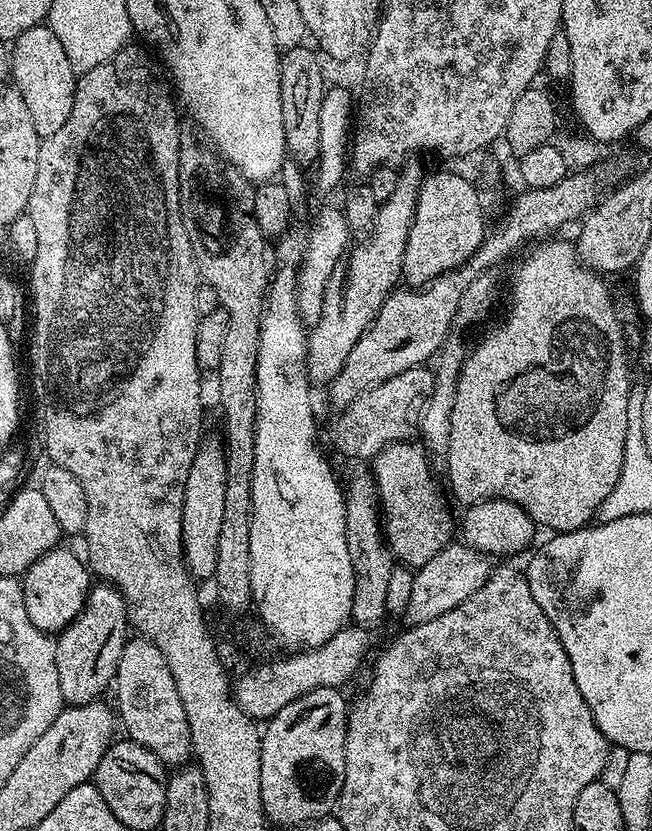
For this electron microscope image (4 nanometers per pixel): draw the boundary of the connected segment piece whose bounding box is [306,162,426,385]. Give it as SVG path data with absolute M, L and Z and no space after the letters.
M416 162L403 165L394 194L378 204L376 217L367 237L368 245L365 248L353 247L347 253L346 266L336 268L326 286L322 314L318 322L311 325L306 336L308 379L313 385L327 385L340 373L346 362L346 354L354 350L354 342L362 338L362 334L378 314L382 302L386 302L386 298L401 283L402 254L406 254L406 238L410 238L416 199L426 175L425 169L412 163Z

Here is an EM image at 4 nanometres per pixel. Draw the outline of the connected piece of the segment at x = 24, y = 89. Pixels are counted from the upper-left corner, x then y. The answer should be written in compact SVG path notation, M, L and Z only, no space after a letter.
M47 23L34 26L11 41L10 80L15 91L22 94L22 102L26 102L26 111L34 121L34 130L38 130L42 138L55 134L66 118L70 118L77 75L70 66L70 58L66 58L66 50L62 50L62 42L58 42L58 34L54 34Z

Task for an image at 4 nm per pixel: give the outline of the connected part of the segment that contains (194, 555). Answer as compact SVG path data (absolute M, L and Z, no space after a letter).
M201 443L194 454L186 494L182 498L182 542L184 565L197 582L211 581L218 566L218 534L222 534L222 513L226 507L226 458L219 443Z

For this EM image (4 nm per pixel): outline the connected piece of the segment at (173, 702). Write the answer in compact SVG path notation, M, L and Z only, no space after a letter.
M143 638L129 639L122 650L122 658L118 658L118 670L114 681L116 692L115 711L119 723L126 731L127 739L146 746L165 766L183 766L189 763L193 755L190 738L190 722L186 722L186 710L182 710L182 698L178 698L178 686L174 682L174 674L170 674L170 666L166 666L166 658L154 642Z

